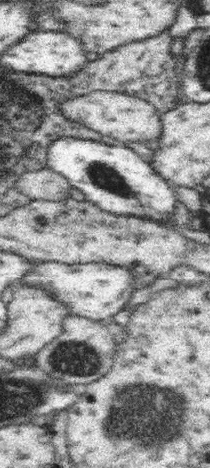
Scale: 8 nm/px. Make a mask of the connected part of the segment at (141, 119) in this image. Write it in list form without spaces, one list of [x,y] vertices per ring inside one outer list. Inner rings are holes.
[[[93,90],[87,95],[79,95],[79,97],[71,97],[57,102],[56,107],[64,122],[78,124],[79,127],[86,128],[87,131],[94,132],[97,136],[108,135],[113,139],[118,139],[122,145],[130,141],[155,141],[161,131],[160,112],[153,104],[122,93]]]

